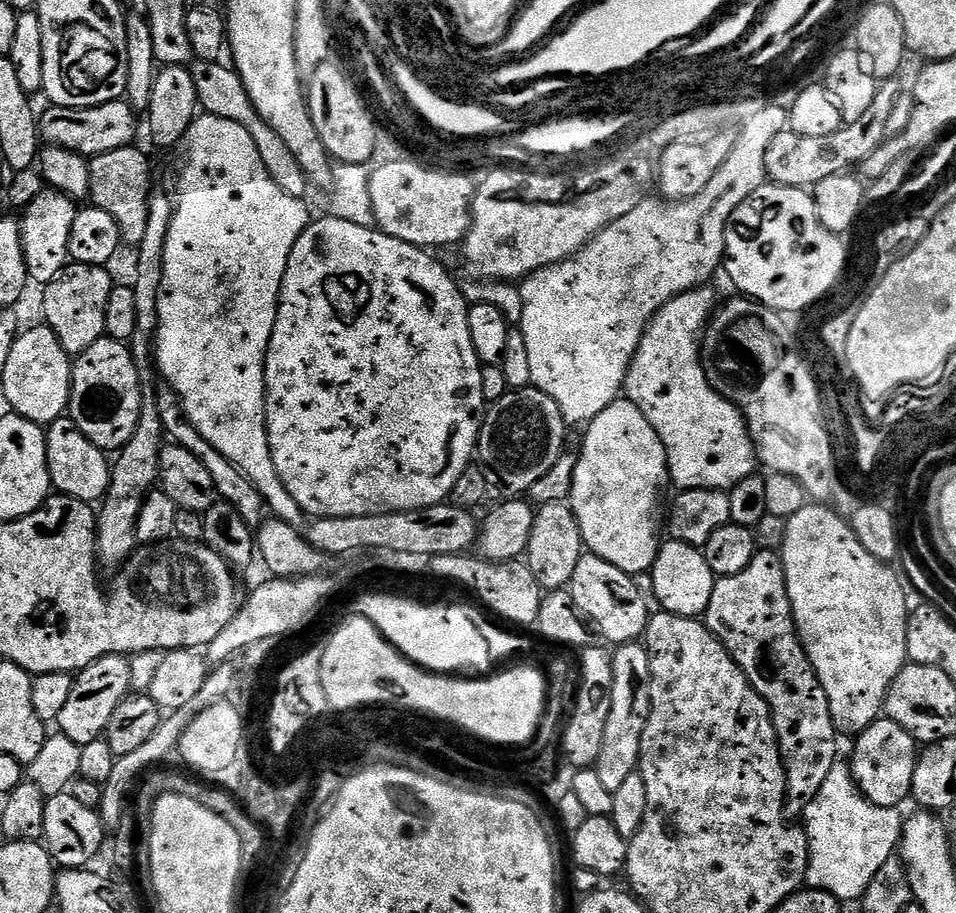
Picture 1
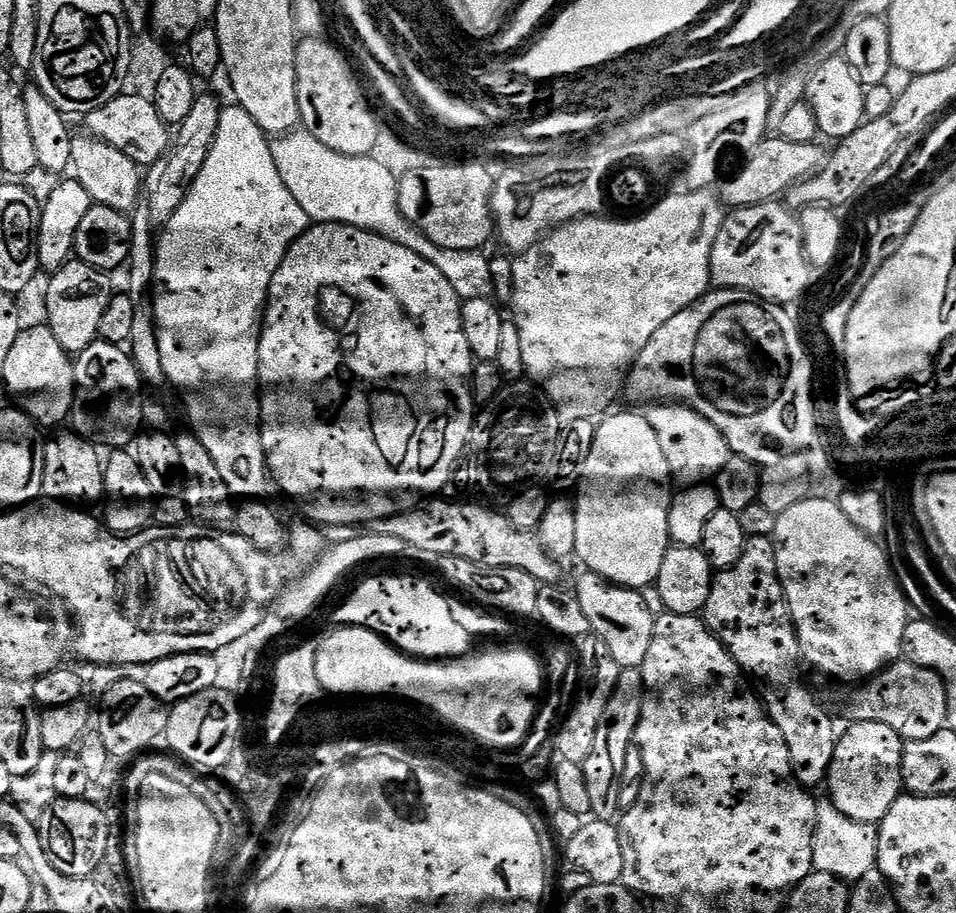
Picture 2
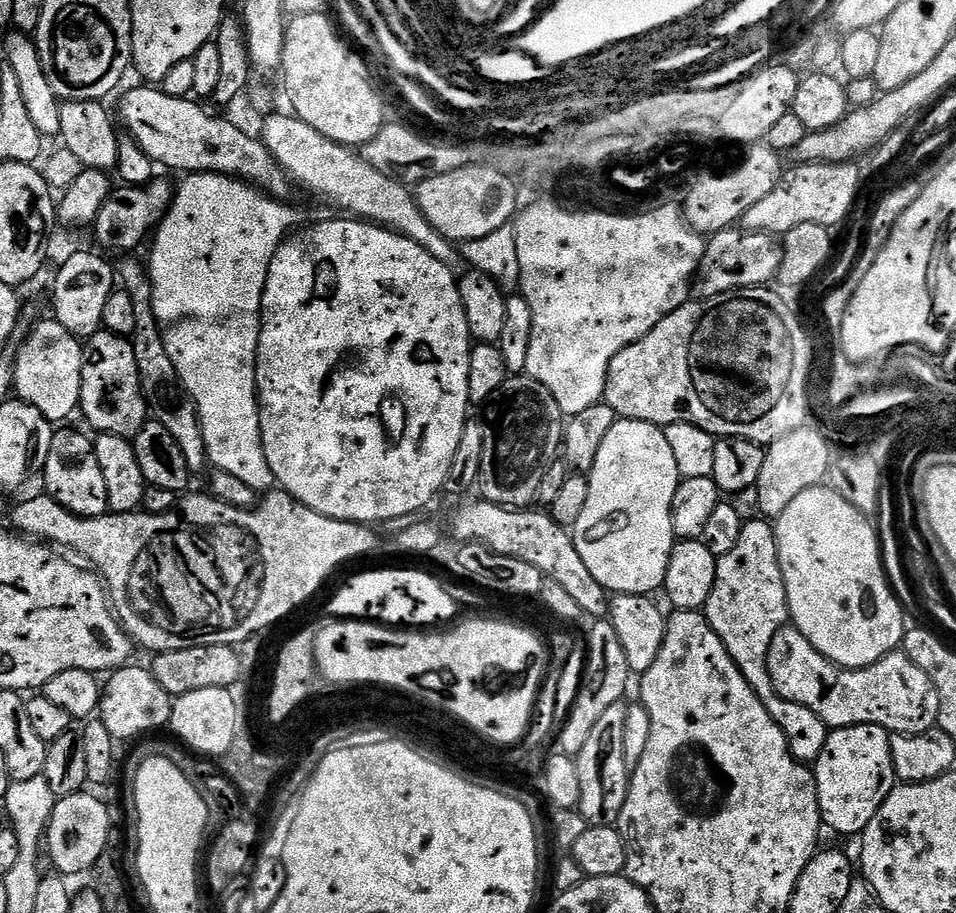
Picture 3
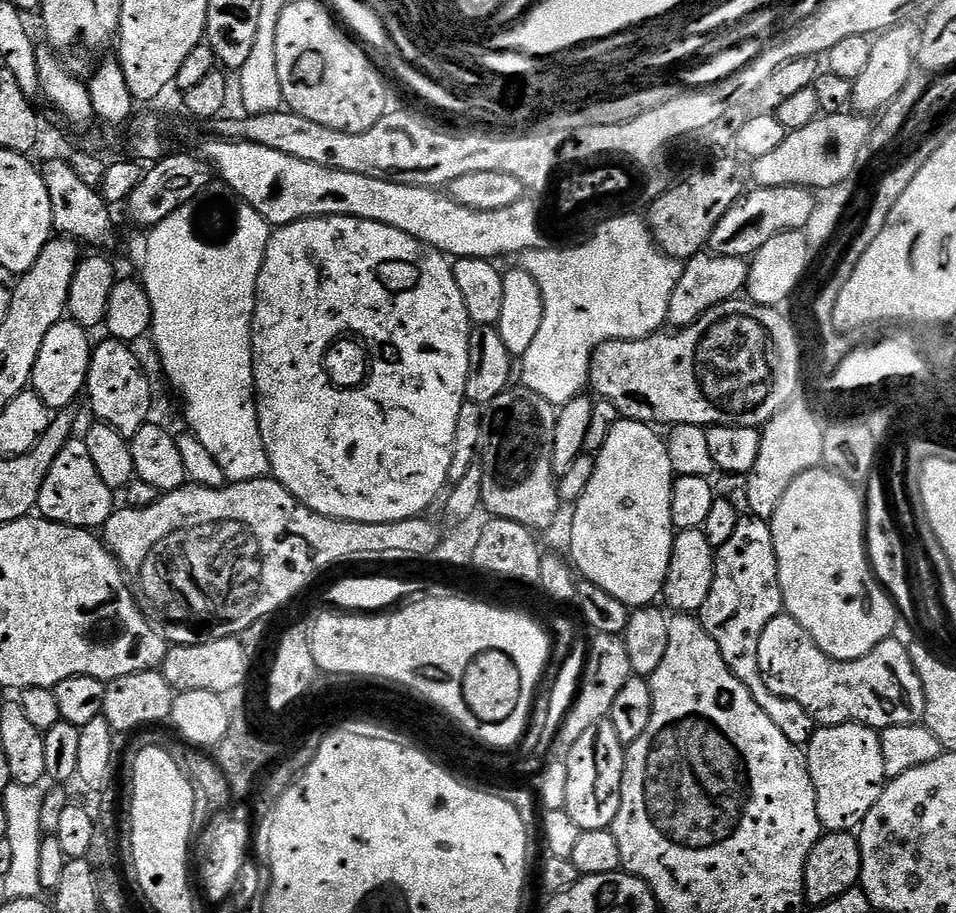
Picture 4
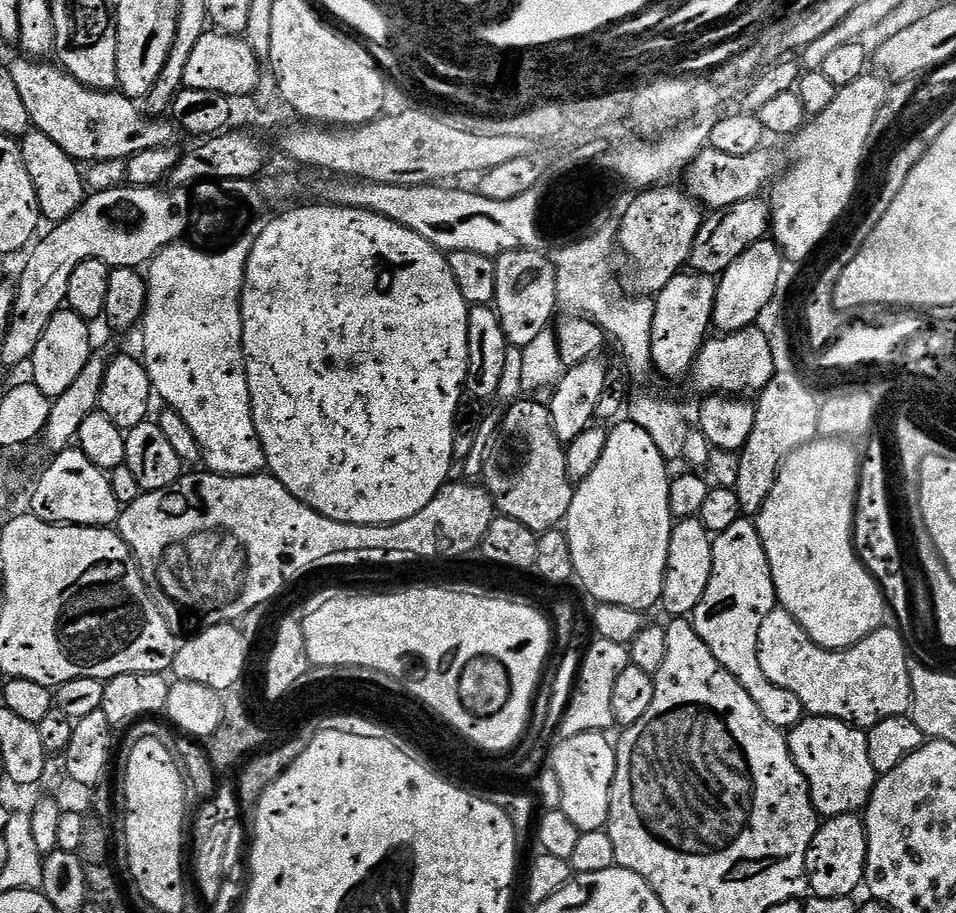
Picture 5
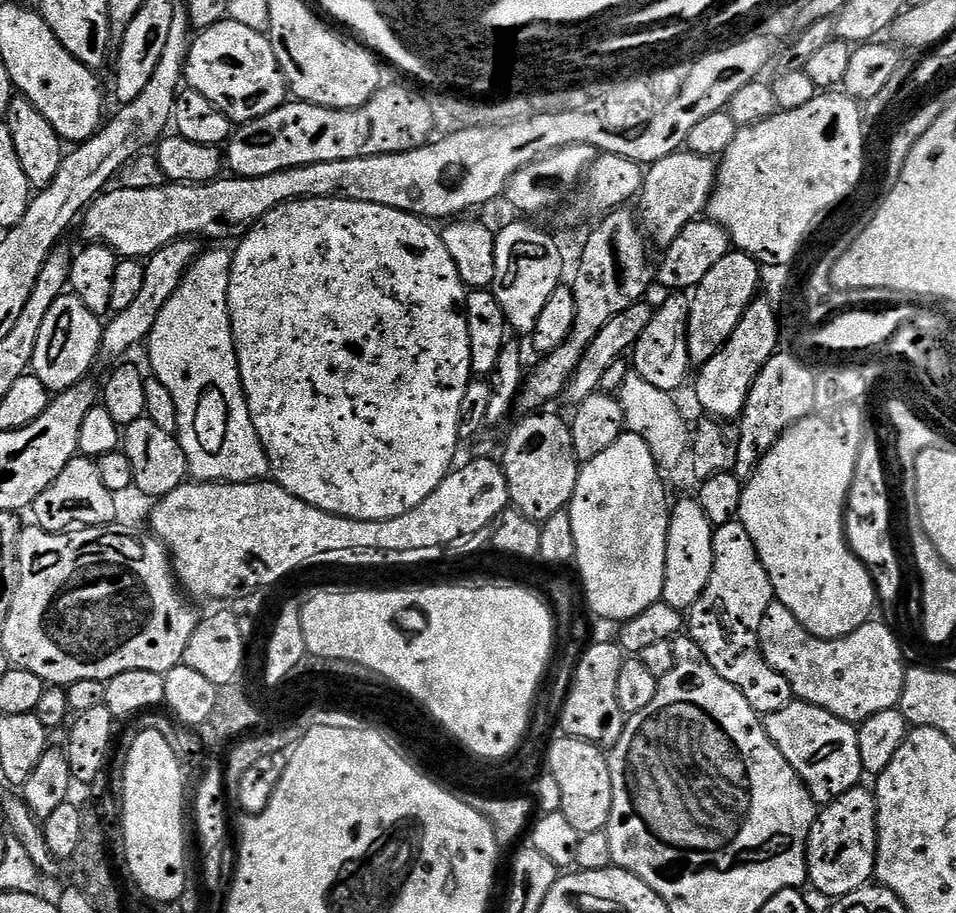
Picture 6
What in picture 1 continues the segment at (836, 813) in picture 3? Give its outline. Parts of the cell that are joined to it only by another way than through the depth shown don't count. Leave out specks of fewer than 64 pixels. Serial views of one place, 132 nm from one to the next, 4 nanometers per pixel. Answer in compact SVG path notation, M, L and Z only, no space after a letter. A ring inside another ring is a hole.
M887 718L875 720L865 732L855 737L853 744L856 744L850 759L853 782L870 803L895 808L911 797L918 745L911 734L898 726L898 722Z

